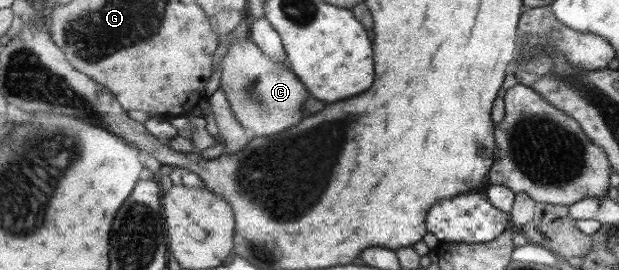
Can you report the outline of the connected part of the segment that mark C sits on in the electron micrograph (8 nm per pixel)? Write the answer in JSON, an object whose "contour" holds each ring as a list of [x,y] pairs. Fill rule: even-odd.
{"contour":[[[249,34],[238,38],[229,45],[227,54],[222,59],[220,87],[227,95],[227,101],[239,124],[250,129],[255,137],[275,135],[293,125],[297,125],[305,113],[303,103],[307,99],[307,89],[293,73],[290,66],[271,59],[252,40]]]}

